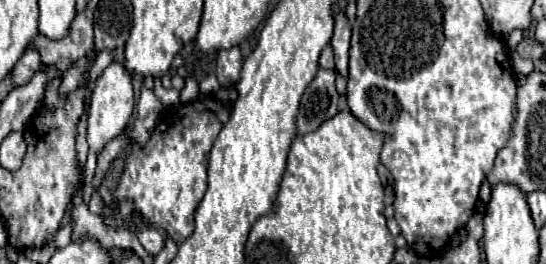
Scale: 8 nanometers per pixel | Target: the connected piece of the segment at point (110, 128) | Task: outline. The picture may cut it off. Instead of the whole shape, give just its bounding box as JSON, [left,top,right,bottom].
[84,63,134,183]

